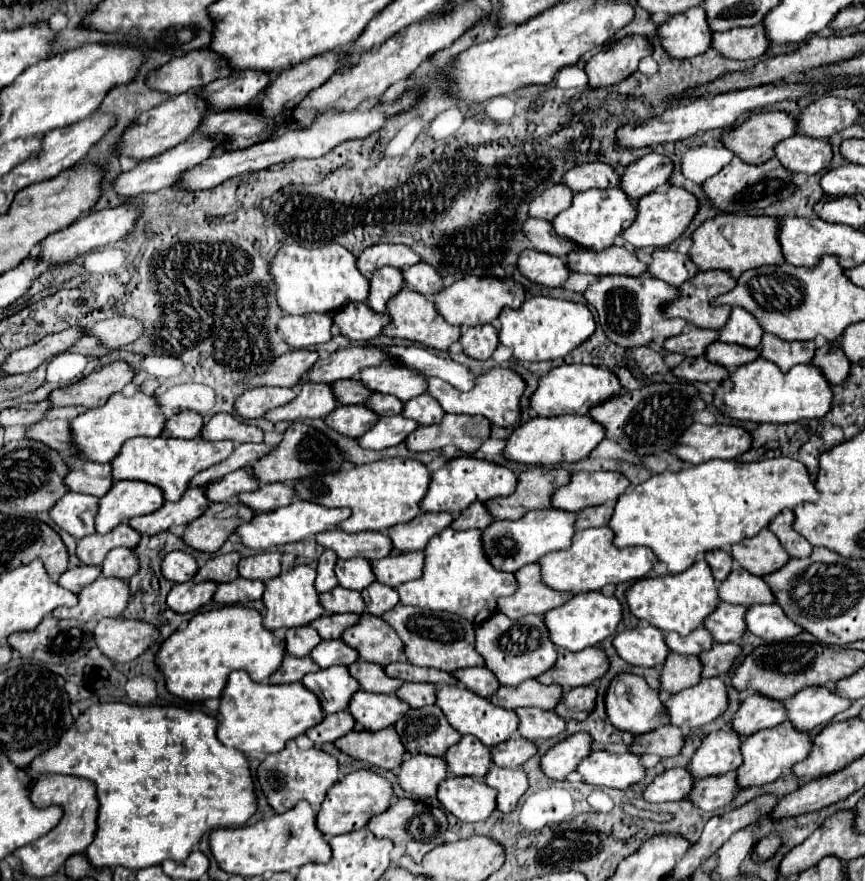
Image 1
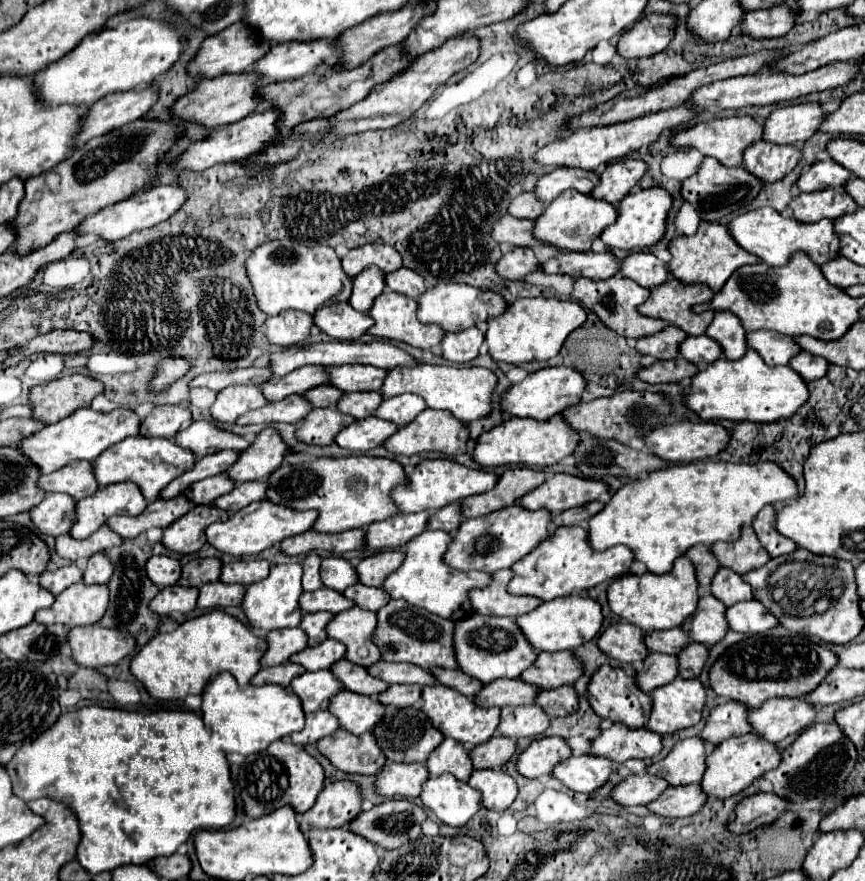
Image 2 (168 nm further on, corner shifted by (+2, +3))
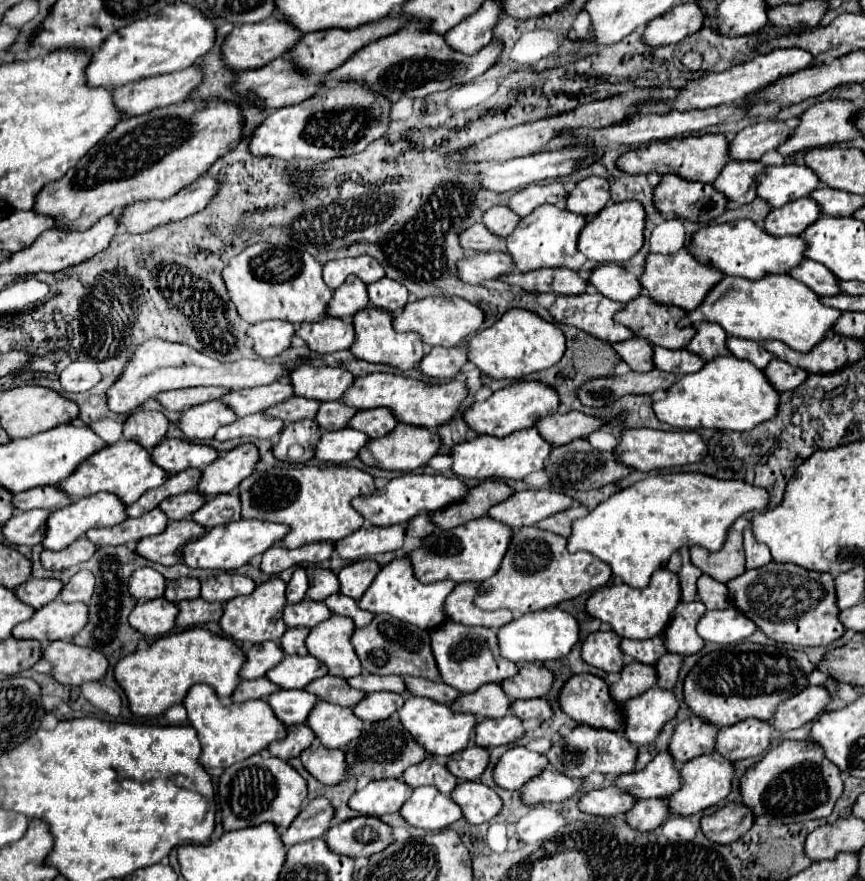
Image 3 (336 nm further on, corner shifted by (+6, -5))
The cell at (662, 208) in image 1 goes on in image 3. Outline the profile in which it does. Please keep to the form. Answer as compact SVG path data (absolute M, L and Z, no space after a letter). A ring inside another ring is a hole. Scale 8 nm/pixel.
M638 201L610 203L582 229L582 235L578 239L578 251L582 251L588 259L598 263L624 263L642 249L644 225L646 225L646 211L642 203Z

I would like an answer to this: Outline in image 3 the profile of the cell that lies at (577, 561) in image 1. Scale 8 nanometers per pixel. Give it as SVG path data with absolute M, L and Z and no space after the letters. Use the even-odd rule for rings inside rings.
M536 525L514 529L514 537L510 543L510 551L506 551L506 559L492 579L482 583L482 595L478 595L478 607L486 611L510 609L514 615L540 611L558 605L560 601L574 599L582 593L592 593L612 579L612 569L608 563L602 563L598 557L590 553L570 553L566 549L566 539L542 531Z

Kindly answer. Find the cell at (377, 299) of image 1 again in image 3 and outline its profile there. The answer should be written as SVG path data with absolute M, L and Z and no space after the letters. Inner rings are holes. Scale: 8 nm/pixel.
M350 275L346 279L346 283L342 283L342 287L338 287L334 291L334 299L330 301L328 307L328 315L332 317L354 317L360 309L368 307L368 287L366 283L362 283L356 275Z

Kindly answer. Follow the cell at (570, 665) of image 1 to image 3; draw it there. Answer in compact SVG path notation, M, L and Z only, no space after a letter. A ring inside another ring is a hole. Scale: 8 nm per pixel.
M526 663L520 667L518 677L500 683L510 699L536 699L544 697L554 683L554 673L544 665Z

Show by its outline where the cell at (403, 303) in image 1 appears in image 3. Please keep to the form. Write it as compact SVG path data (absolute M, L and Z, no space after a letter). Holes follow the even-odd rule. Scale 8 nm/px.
M366 307L362 311L358 311L358 315L354 315L352 323L356 329L356 341L352 343L350 351L358 357L358 359L366 359L370 363L388 363L394 365L402 371L418 367L418 363L422 361L426 349L424 349L424 341L418 333L398 333L392 325L394 315L388 313L386 309L380 307Z

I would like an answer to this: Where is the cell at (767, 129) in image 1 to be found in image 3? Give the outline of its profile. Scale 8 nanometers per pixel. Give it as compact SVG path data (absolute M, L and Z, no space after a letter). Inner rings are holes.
M706 133L706 135L690 135L682 139L668 139L668 141L652 141L648 145L632 149L618 159L618 165L626 173L678 173L684 179L714 183L724 165L730 161L728 155L730 141L724 133Z

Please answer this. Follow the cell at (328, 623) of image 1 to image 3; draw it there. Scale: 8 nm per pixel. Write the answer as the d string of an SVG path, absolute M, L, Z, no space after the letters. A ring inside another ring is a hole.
M306 627L288 629L286 635L282 635L282 639L280 639L280 647L284 649L286 655L308 655L308 649L304 643L308 633L310 633L310 629L306 629Z

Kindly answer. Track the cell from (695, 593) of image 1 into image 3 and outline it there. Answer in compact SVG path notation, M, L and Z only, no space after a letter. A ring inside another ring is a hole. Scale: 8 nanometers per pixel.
M658 569L650 583L644 589L634 589L626 583L622 585L606 585L592 593L586 601L586 609L592 617L598 617L604 623L610 623L614 633L626 639L650 639L662 635L664 627L668 627L672 611L680 603L680 581L668 569Z

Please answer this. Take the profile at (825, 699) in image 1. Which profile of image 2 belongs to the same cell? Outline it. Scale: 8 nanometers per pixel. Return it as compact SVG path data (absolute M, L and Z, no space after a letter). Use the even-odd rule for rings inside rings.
M770 699L758 709L748 711L752 733L764 741L778 743L788 735L798 735L816 717L816 709L804 699Z

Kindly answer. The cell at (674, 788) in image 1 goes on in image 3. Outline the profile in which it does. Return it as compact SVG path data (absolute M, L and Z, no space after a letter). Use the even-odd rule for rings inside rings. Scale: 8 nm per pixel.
M604 787L598 791L590 791L584 793L580 797L580 811L590 813L590 815L598 815L598 817L614 817L614 815L624 815L626 811L630 811L630 807L634 807L638 799L632 795L626 795L626 791L622 791L620 787Z

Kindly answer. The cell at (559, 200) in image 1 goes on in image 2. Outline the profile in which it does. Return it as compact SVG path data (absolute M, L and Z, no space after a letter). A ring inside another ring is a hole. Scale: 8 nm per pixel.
M522 193L512 199L508 213L518 219L532 219L534 221L542 213L542 203L534 197L534 193Z

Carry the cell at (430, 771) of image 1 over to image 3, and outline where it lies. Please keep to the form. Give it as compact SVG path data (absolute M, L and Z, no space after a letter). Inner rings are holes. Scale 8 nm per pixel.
M374 779L366 787L358 789L348 805L362 815L380 817L384 813L396 813L410 797L412 787L400 779Z

